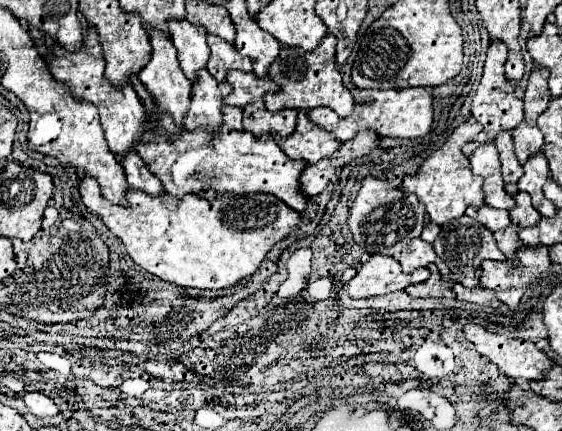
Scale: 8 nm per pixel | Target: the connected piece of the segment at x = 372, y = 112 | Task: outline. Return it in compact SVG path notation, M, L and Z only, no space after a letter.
M425 87L409 89L353 89L355 111L349 117L337 117L329 107L317 107L309 111L309 119L325 131L331 131L339 141L353 139L359 131L373 129L381 137L423 137L429 133L433 123L433 97Z

